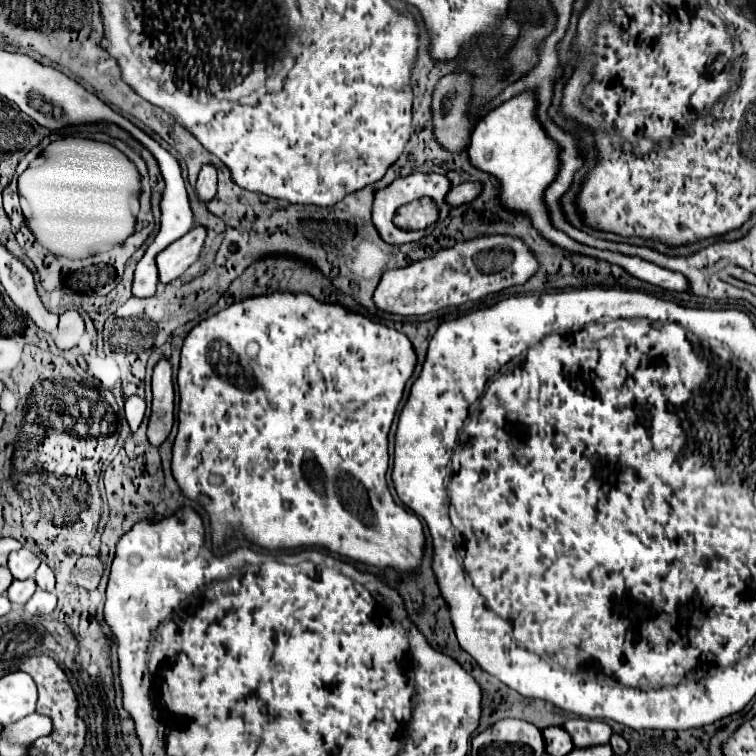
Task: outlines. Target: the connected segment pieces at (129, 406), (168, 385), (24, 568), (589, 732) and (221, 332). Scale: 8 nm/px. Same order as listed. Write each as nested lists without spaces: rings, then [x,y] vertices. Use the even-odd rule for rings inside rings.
[[[132,395],[132,397],[128,397],[128,399],[126,399],[124,413],[126,413],[126,421],[128,421],[128,425],[130,425],[130,431],[132,431],[132,433],[140,427],[142,419],[144,419],[144,411],[146,411],[146,403],[144,403],[144,399],[142,399],[142,397]]]
[[[160,359],[152,375],[152,413],[148,423],[148,441],[160,447],[170,435],[174,425],[174,389],[172,389],[172,369],[166,359]]]
[[[28,549],[14,551],[8,557],[8,569],[10,569],[14,579],[30,579],[30,577],[34,577],[38,565],[40,565],[40,559]]]
[[[570,719],[564,723],[564,729],[570,733],[576,747],[594,747],[610,741],[612,729],[604,721],[592,719]]]
[[[272,293],[272,295],[244,299],[240,303],[232,303],[224,311],[196,325],[184,339],[182,357],[180,357],[180,371],[178,371],[180,411],[178,411],[178,435],[176,435],[174,453],[172,453],[174,455],[172,473],[182,493],[198,501],[202,507],[206,507],[210,515],[214,545],[224,545],[228,535],[240,533],[248,541],[264,549],[294,549],[300,545],[306,545],[306,547],[314,545],[314,547],[326,547],[350,561],[368,563],[378,569],[394,567],[400,573],[416,571],[422,561],[422,551],[424,551],[422,523],[414,513],[408,513],[404,507],[394,503],[386,485],[386,471],[388,471],[388,459],[390,459],[388,457],[388,431],[396,415],[398,403],[402,399],[404,385],[414,371],[414,365],[416,365],[416,353],[404,333],[372,323],[368,317],[354,315],[340,305],[320,303],[314,297],[304,295],[304,293],[300,295]],[[250,341],[256,341],[260,345],[256,361],[246,355],[246,345]]]

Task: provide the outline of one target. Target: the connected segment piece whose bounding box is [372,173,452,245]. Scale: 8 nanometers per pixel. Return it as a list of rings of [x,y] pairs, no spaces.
[[[412,173],[408,177],[400,177],[400,179],[394,179],[388,187],[380,189],[374,197],[374,205],[372,205],[372,223],[378,231],[378,235],[382,237],[382,241],[390,243],[390,245],[404,245],[404,243],[412,243],[412,241],[418,241],[426,235],[426,231],[402,231],[398,227],[394,227],[392,219],[394,219],[394,213],[398,207],[414,201],[414,199],[420,199],[420,197],[430,197],[438,209],[440,209],[440,219],[444,221],[448,217],[448,213],[452,211],[452,207],[448,207],[444,203],[444,197],[446,193],[450,191],[450,181],[444,177],[444,175],[438,175],[438,173]]]

